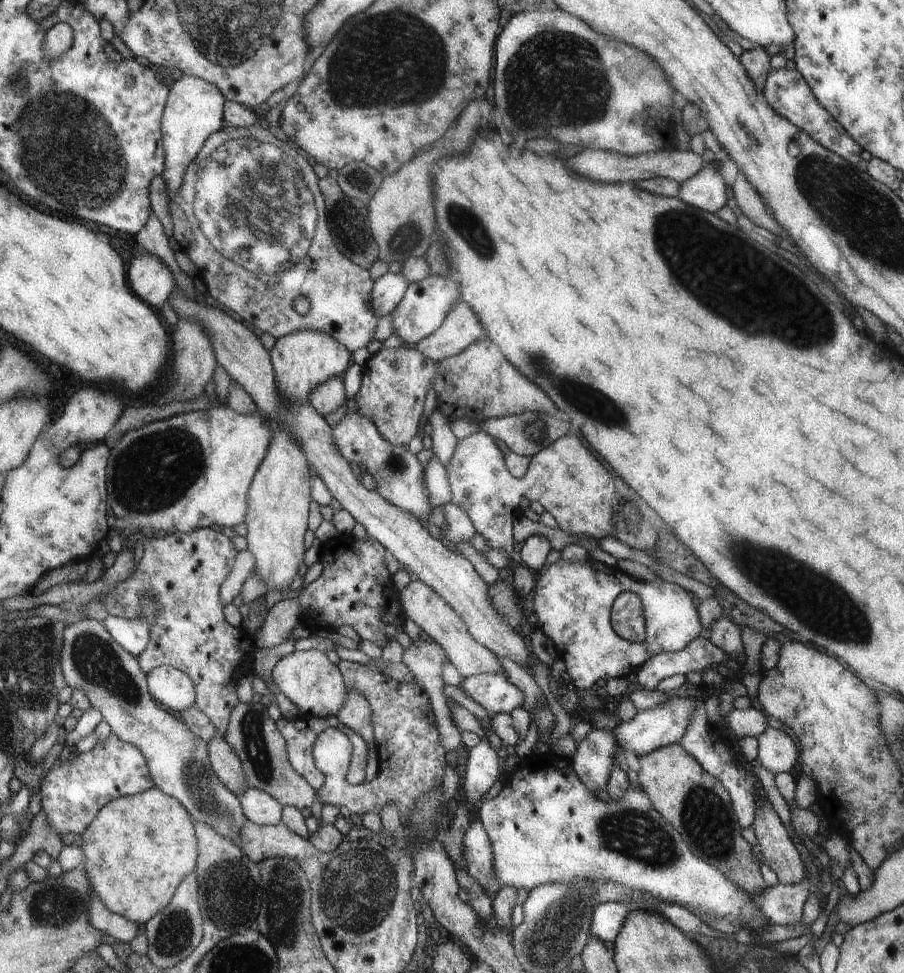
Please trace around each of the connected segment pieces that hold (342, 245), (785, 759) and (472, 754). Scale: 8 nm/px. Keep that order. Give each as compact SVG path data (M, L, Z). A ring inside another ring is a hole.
M327 176L319 179L319 187L324 196L327 225L332 240L353 263L364 267L364 270L369 270L378 260L379 250L371 231L367 203L346 196L336 178Z
M768 727L757 736L759 740L756 762L774 775L791 772L798 760L798 746L789 735L778 728Z
M481 740L478 745L468 751L463 785L468 800L474 803L478 802L502 777L502 772L498 768L501 760L497 750L486 740Z

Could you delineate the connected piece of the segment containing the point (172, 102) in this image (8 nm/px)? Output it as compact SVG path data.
M182 75L170 87L166 111L163 113L162 131L166 150L164 172L161 174L167 186L168 202L185 184L185 174L199 156L203 146L224 124L224 97L219 86L194 75Z

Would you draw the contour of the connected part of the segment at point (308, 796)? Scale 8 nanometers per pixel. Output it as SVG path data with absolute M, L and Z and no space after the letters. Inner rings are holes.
M240 701L231 712L230 725L225 738L231 743L241 758L245 770L246 784L278 799L282 806L292 805L298 810L310 807L316 800L316 790L294 770L289 761L287 744L273 718L268 715L268 707L262 703Z

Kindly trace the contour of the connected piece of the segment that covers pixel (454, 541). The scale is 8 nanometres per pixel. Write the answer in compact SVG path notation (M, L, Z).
M444 504L444 518L447 525L443 535L449 542L450 547L457 548L458 544L468 542L478 532L471 521L470 515L463 507Z

